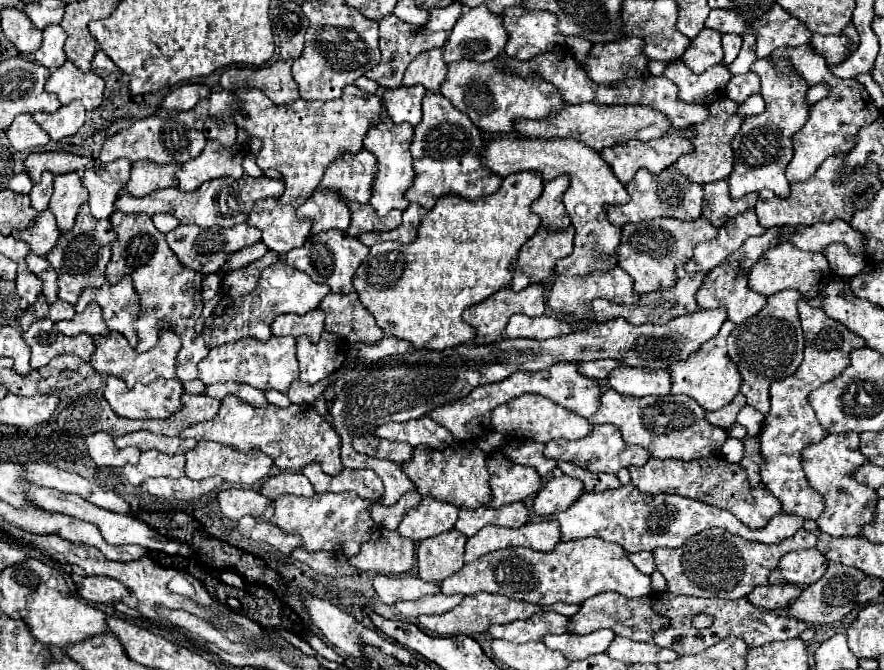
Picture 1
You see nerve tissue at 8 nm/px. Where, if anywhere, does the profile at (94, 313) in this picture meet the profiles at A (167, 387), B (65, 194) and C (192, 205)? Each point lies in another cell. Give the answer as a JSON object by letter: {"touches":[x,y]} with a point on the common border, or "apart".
{"A":"apart","B":"apart","C":"apart"}

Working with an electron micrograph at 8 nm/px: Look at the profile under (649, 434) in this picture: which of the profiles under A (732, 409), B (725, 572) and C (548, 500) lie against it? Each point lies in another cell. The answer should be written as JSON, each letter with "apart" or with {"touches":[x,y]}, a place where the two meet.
{"A":{"touches":[712,424]},"B":"apart","C":"apart"}

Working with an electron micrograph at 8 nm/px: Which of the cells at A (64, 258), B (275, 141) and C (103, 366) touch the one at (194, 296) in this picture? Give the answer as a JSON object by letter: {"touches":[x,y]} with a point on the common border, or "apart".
{"A":{"touches":[111,248]},"B":"apart","C":{"touches":[178,351]}}

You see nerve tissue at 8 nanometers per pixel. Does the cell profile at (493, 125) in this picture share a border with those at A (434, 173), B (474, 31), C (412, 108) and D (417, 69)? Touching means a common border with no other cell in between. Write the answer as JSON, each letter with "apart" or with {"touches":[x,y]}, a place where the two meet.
{"A":{"touches":[461,111]},"B":{"touches":[473,60]},"C":"apart","D":{"touches":[445,77]}}

